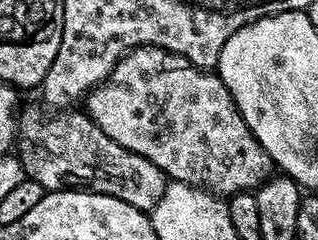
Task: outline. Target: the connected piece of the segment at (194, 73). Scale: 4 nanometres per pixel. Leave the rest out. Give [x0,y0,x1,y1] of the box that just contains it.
[84,46,272,198]

